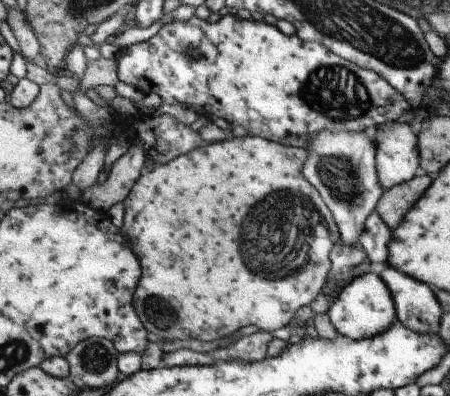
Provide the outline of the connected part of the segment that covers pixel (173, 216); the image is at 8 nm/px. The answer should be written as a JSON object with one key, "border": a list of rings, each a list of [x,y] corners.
{"border":[[[247,136],[206,143],[205,146],[176,157],[170,163],[154,167],[149,173],[140,177],[123,202],[125,218],[122,227],[128,245],[132,247],[132,251],[136,251],[136,255],[140,255],[140,263],[144,267],[144,275],[134,295],[134,304],[148,331],[164,340],[197,339],[210,342],[227,338],[246,325],[256,326],[263,331],[282,329],[294,319],[298,309],[311,306],[324,290],[324,283],[328,282],[328,275],[332,270],[332,251],[340,243],[340,237],[339,224],[336,223],[330,207],[324,202],[320,191],[304,176],[306,161],[308,161],[308,150],[302,145],[284,146],[264,137]]]}

